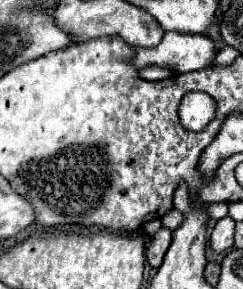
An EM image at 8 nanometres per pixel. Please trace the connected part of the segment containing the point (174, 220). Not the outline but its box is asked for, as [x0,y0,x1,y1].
[162,209,184,231]

